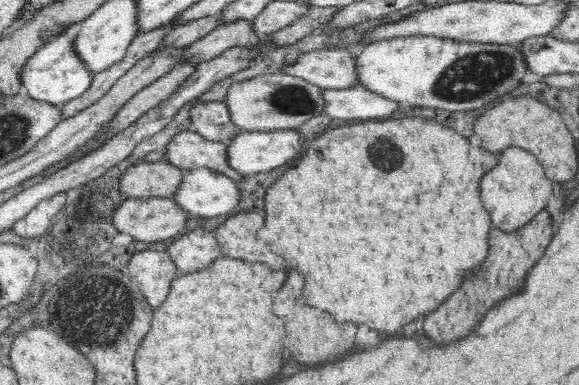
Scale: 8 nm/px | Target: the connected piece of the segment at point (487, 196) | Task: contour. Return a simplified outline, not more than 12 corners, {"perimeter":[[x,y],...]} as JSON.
{"perimeter":[[512,146],[480,179],[492,223],[526,225],[552,180],[533,153]]}

